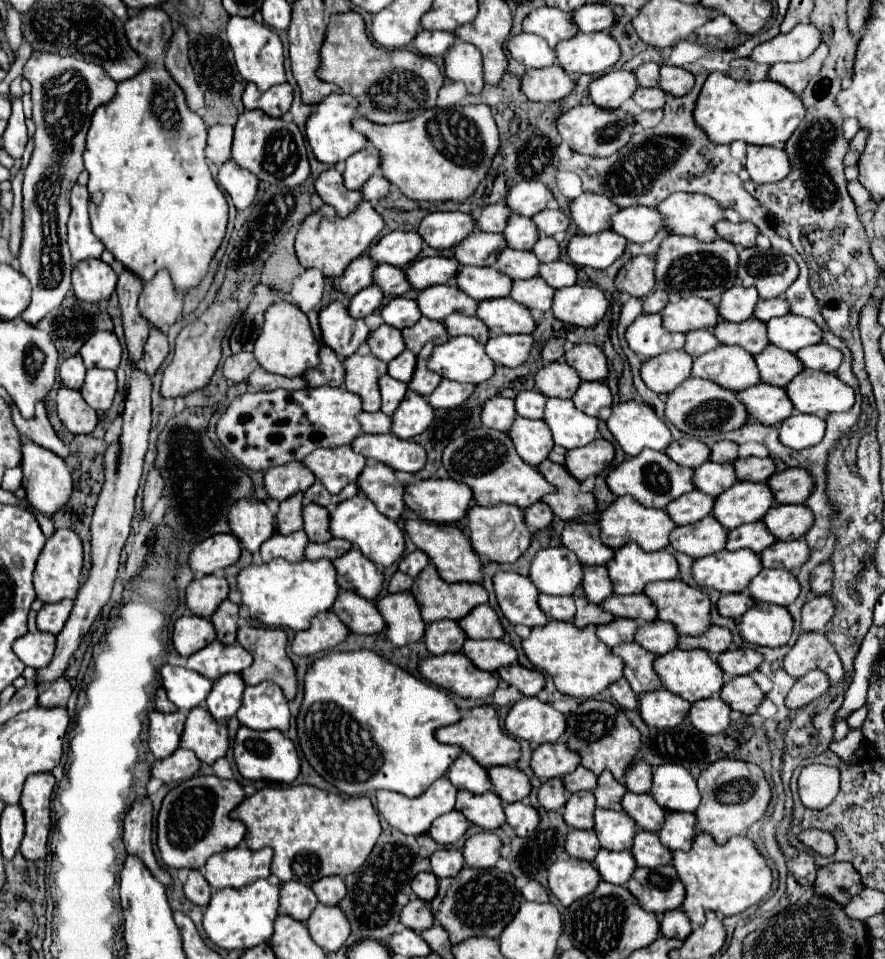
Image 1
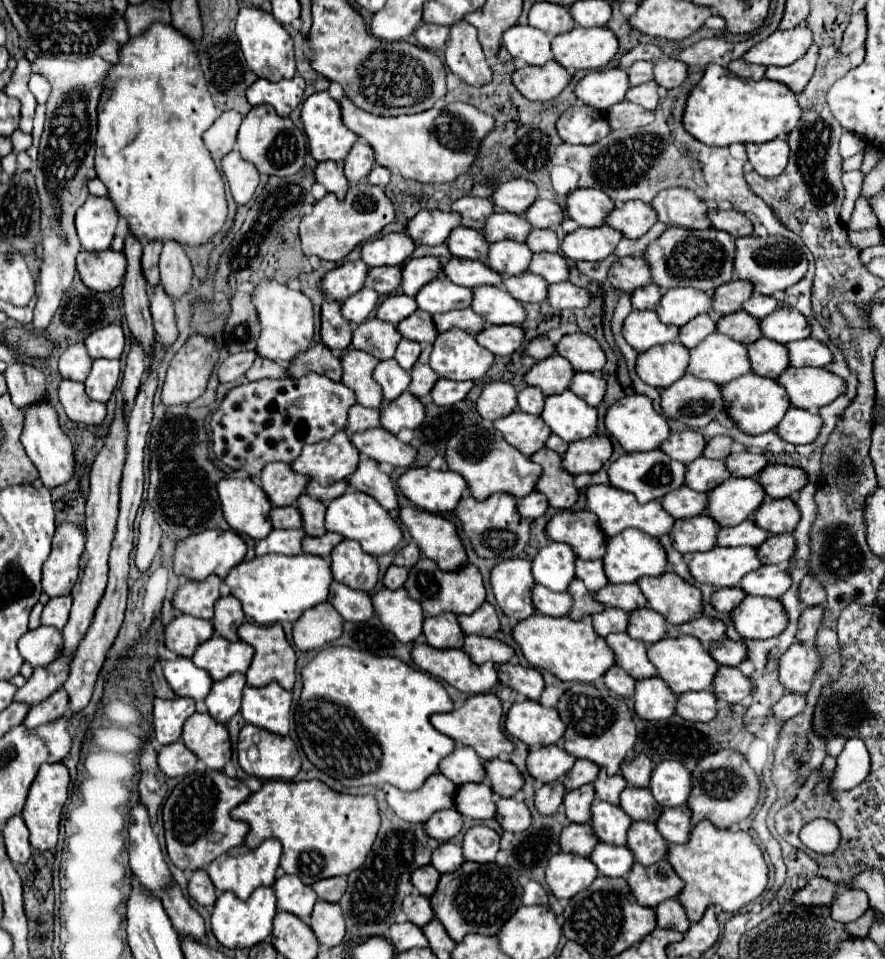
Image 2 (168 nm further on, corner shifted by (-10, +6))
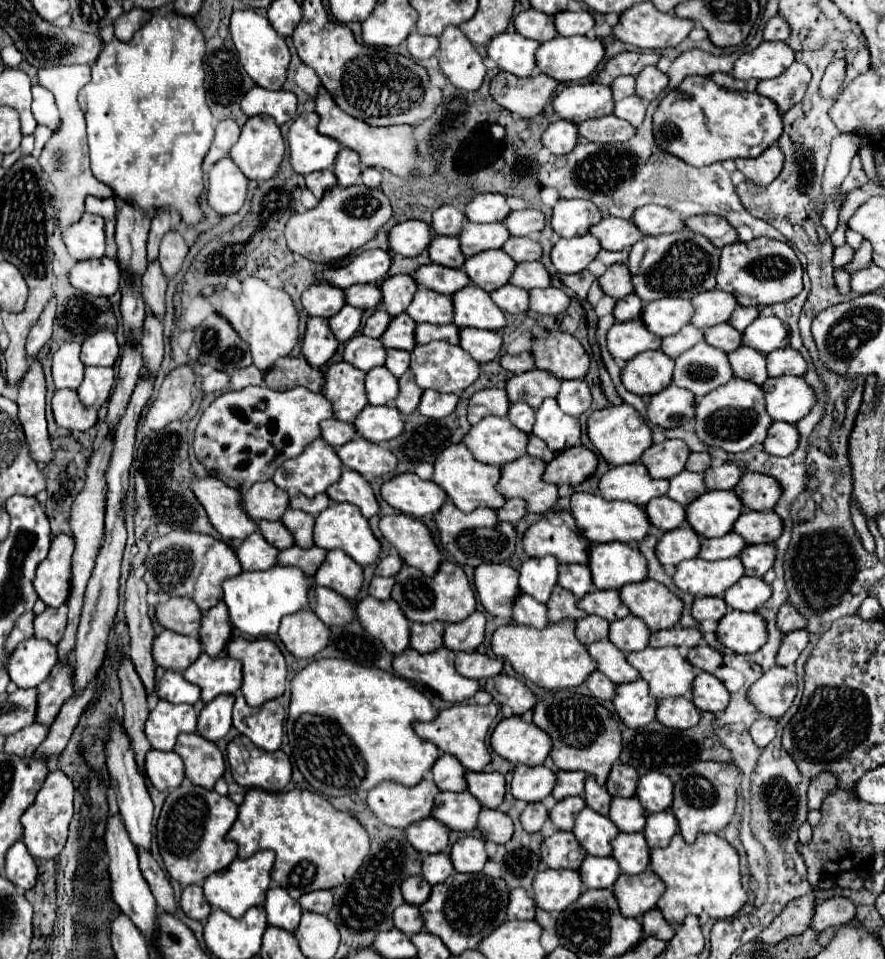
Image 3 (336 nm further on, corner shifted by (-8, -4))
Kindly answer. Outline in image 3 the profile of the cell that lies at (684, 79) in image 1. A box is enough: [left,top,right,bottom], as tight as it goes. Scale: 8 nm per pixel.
[637,66,669,102]

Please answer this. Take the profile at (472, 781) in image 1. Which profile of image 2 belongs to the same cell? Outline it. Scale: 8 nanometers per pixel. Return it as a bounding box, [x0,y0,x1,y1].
[439,746,485,786]

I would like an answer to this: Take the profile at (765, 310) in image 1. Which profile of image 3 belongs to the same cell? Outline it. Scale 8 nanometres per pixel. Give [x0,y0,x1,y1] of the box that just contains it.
[729,306,759,332]

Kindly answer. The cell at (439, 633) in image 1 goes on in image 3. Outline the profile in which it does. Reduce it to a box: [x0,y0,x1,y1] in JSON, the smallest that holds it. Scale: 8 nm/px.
[411,622,445,654]

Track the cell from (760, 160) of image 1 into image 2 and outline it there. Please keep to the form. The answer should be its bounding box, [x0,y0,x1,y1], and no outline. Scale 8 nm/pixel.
[747,140,789,176]

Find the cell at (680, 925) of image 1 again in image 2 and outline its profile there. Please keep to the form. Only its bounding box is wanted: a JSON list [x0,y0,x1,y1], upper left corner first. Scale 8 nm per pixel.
[655,900,689,932]

